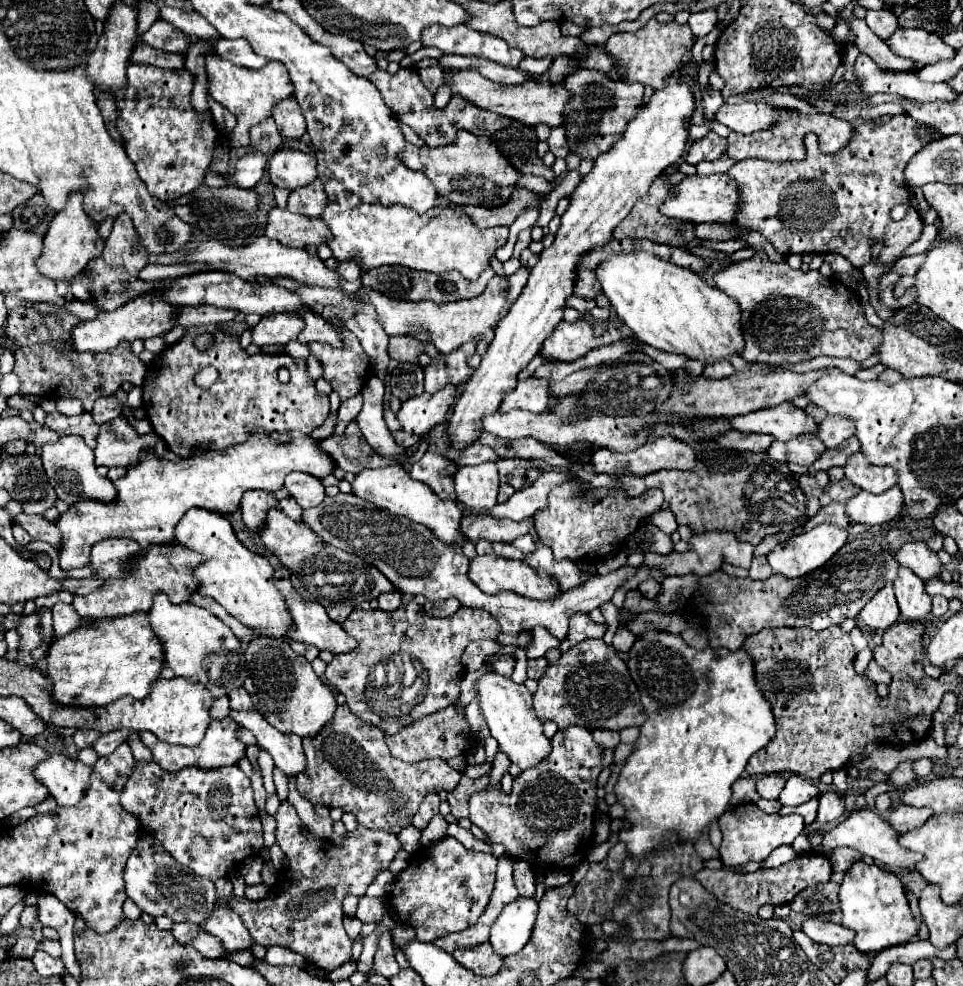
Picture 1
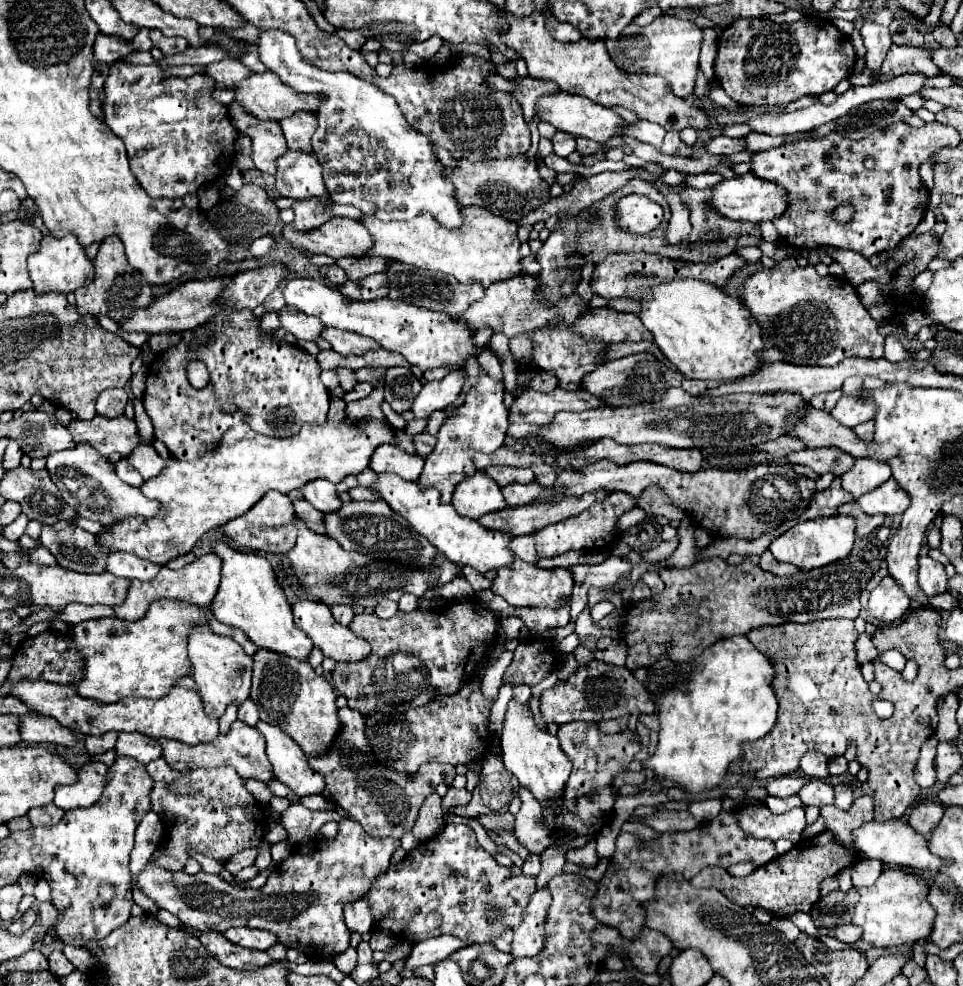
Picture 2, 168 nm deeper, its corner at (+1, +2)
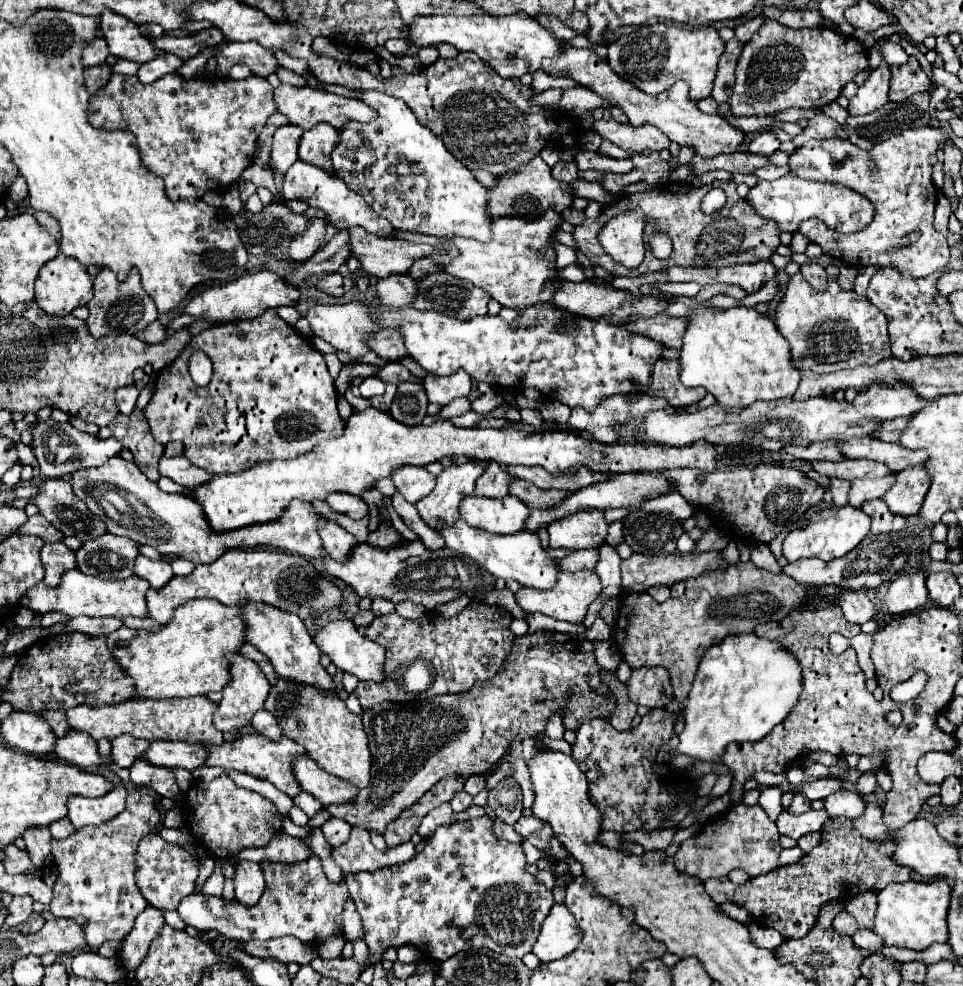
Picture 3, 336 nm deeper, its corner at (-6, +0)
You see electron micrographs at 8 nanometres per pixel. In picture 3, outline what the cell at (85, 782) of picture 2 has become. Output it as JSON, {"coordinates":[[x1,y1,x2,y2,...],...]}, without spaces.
{"coordinates":[[123,785,113,787,113,791,109,791,99,799,71,797,69,821,75,825,75,829,83,829,87,825,101,825,117,817,125,809,125,797,127,797,127,791]]}

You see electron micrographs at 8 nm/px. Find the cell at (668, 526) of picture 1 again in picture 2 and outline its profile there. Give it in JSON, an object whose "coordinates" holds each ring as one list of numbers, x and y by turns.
{"coordinates":[[636,507,636,509,632,509,632,511,628,511,628,513,624,513,624,517,620,517,620,525,616,527,618,529,618,533,624,533,628,527,632,527,632,525,638,525,638,523,642,523,644,519,648,517,648,513,644,511,644,509,640,509,640,507]]}

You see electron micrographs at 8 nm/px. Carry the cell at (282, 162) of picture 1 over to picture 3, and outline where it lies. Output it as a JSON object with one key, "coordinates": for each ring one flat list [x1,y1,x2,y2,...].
{"coordinates":[[295,161,293,167,289,167,289,171,285,173,285,181,283,181,283,197,289,199,297,199,297,201,305,201,311,207,323,209,331,221,335,223,335,229,353,229,353,227,363,227,365,231,379,235,379,237,393,237,395,235,395,227,379,217,361,195,357,195,355,191,351,191,343,179,339,179,337,175,331,175,327,171,323,171,321,167,315,167,311,163,303,163,303,161]]}

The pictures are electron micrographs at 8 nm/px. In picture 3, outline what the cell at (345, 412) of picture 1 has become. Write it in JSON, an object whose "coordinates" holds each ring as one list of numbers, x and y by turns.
{"coordinates":[[367,377,361,385,359,385,359,391,361,395,367,399,367,397,373,397,373,395,383,395,385,391,385,383,379,379,379,377]]}

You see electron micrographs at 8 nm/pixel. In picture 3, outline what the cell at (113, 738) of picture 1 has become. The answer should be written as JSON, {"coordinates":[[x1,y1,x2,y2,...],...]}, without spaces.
{"coordinates":[[155,741,147,749,145,761,171,767,171,769,187,769,195,771,207,759,207,749,199,743,187,745,183,741]]}

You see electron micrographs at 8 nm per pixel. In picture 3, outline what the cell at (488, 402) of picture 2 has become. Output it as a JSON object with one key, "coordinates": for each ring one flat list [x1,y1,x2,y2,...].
{"coordinates":[[479,461,445,467,437,477,437,485,431,495,423,497,415,505,421,519,435,531,439,531,441,527,451,527,459,519,461,499,473,493,475,481,483,473,483,469,485,465]]}

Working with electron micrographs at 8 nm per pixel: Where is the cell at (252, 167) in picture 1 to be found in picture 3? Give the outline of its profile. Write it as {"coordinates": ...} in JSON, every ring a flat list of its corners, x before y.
{"coordinates":[[283,125,275,131,273,135,273,149,271,149,271,161,273,169,285,173,299,157,297,157,297,147,301,141,303,129,295,125]]}

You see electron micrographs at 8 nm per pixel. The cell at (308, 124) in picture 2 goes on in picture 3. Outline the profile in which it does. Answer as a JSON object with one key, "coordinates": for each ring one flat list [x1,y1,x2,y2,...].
{"coordinates":[[319,123,303,133,303,139,299,143,299,159,333,173,331,151,337,147,337,143,339,143,339,131,335,131,335,127]]}

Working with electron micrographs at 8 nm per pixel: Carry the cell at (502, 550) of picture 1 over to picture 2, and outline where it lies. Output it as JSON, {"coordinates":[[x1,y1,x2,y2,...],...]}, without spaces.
{"coordinates":[[526,535,526,537,512,537,510,541,510,549,512,553,528,563,536,563,538,561,538,553,534,549,534,537]]}

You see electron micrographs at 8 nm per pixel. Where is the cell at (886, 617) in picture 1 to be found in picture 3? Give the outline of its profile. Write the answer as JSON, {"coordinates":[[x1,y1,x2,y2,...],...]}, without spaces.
{"coordinates":[[915,571,915,573,905,573,899,575,887,591,885,605,889,607,891,613,895,615,907,615,917,611,927,603,927,587,925,587,925,575]]}

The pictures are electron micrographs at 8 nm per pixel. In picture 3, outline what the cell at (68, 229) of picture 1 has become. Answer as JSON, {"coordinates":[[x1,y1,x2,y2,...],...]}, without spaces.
{"coordinates":[[59,253,39,271,39,277,35,281,35,303,51,317,69,315,73,309,83,307,91,299,91,283,93,281,81,263,75,263,75,259,67,259,63,253]]}

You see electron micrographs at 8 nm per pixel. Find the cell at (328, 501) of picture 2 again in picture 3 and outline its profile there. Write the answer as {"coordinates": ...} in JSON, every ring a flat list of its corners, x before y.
{"coordinates":[[335,493,335,495,327,497,327,503,331,505,333,511,343,513,343,515,355,519,355,521,367,517,367,513,369,513,369,505,357,495,339,495,339,493]]}

